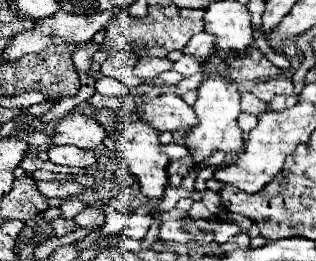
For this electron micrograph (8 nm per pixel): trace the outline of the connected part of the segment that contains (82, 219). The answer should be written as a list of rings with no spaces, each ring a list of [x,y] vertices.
[[[86,207],[82,213],[78,213],[74,217],[76,225],[82,227],[82,229],[94,229],[94,227],[100,227],[104,225],[104,213],[98,211],[98,209],[92,209],[92,207]]]

